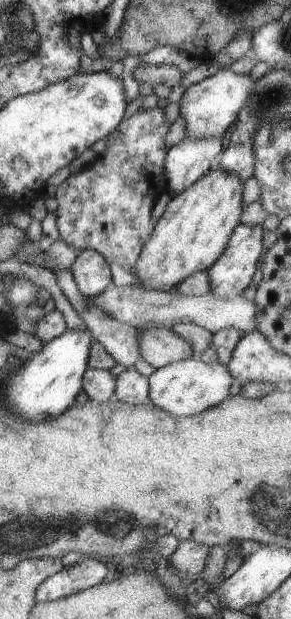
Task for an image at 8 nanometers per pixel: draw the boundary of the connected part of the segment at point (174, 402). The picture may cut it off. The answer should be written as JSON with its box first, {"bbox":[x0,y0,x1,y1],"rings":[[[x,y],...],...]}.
{"bbox":[147,355,233,417],"rings":[[[197,355],[187,359],[177,360],[163,367],[154,369],[147,377],[148,399],[153,407],[168,412],[172,416],[189,417],[217,405],[228,395],[228,388],[233,378],[228,368],[222,363],[205,363]]]}

